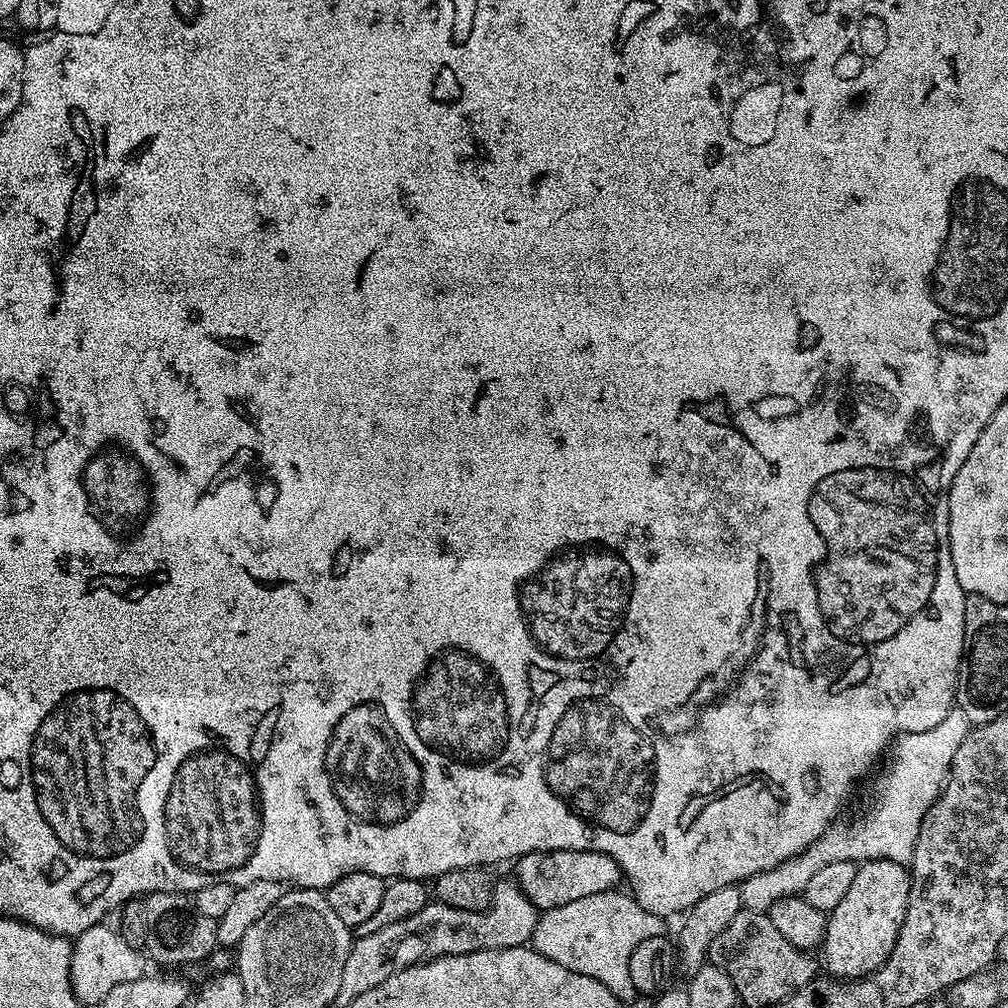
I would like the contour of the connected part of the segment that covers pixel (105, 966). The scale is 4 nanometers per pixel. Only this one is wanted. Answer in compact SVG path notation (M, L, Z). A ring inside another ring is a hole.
M95 924L82 935L75 937L70 958L70 978L72 989L79 998L81 1005L98 1006L122 982L134 982L146 975L144 968L146 956L143 951L130 946L119 932L106 930L105 926Z

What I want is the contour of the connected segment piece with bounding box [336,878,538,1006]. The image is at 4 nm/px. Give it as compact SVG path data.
M508 878L495 885L492 893L492 902L488 907L481 910L481 912L475 912L474 910L458 910L454 906L446 906L439 902L430 902L422 910L418 910L418 914L410 914L410 918L402 918L402 922L394 922L390 926L382 926L382 930L374 930L374 934L366 934L359 937L353 943L350 954L346 958L346 966L342 966L342 986L338 990L336 995L336 1004L340 1006L346 1006L350 1002L354 1002L356 996L366 994L366 990L374 990L374 986L378 986L378 982L386 982L386 978L390 978L395 972L401 972L406 970L410 966L415 964L424 964L427 960L436 960L439 956L457 956L458 954L470 954L471 952L477 952L478 950L498 950L499 948L523 948L529 943L536 929L536 918L538 915L538 909L530 902L530 898L526 898L526 894L522 894L522 890L516 884L515 879Z

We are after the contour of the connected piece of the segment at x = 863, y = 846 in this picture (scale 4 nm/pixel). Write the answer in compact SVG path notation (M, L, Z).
M954 706L946 714L946 718L930 730L901 732L890 745L890 755L887 757L888 765L885 766L884 773L876 780L876 793L873 794L872 805L865 810L864 817L861 820L852 820L849 824L840 824L841 822L829 824L828 829L801 856L792 856L788 861L765 872L754 874L750 880L743 881L740 895L741 905L748 905L756 912L766 914L770 910L770 906L774 906L774 902L778 902L778 898L801 895L807 880L813 877L814 872L830 862L889 860L905 866L911 865L914 846L918 842L918 830L922 826L926 810L930 810L930 806L940 797L940 790L943 788L945 780L948 779L948 771L954 762L954 754L958 754L958 746L962 746L962 738L966 738L969 730L970 725L966 714L959 706Z

